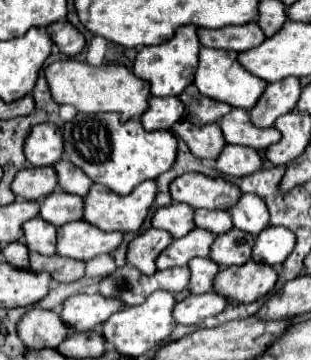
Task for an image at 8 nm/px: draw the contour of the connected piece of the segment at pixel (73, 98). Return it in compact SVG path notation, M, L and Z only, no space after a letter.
M68 59L68 61L56 61L44 71L52 99L58 105L72 105L78 113L104 113L114 111L120 115L120 121L138 119L146 111L146 103L150 97L150 87L146 81L138 79L128 67L110 63L100 67L90 67L86 63Z

